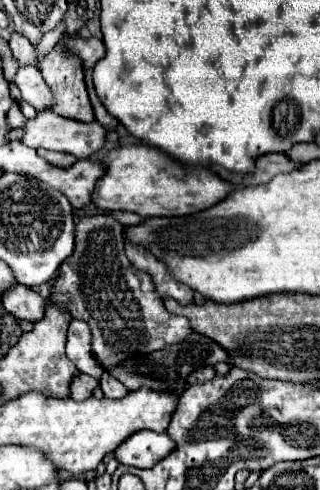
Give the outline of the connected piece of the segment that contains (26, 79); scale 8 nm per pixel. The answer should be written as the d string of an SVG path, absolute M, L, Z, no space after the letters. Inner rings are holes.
M36 65L20 67L18 75L16 75L16 85L22 93L22 99L26 103L30 103L38 113L48 111L52 107L52 103L54 103L52 93L48 91L48 87L46 87Z

